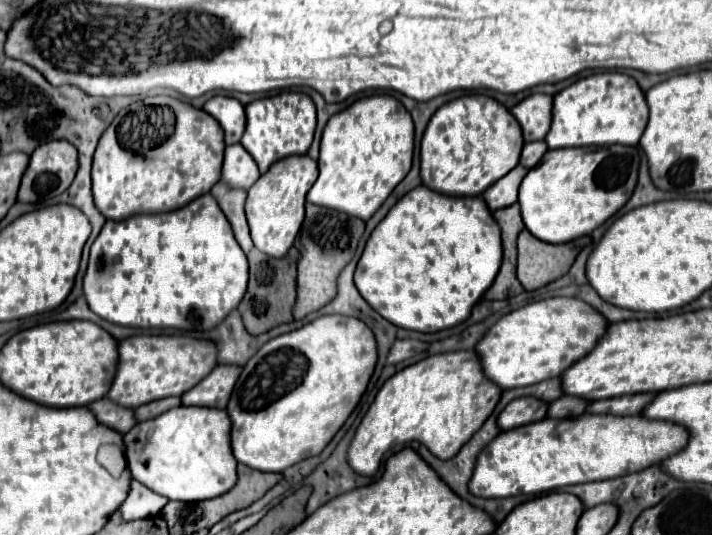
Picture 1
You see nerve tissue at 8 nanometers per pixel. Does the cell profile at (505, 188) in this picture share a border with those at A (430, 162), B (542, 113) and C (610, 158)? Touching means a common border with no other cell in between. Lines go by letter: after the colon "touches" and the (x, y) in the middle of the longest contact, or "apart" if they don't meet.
A: touches (499, 178)
B: apart
C: touches (520, 185)

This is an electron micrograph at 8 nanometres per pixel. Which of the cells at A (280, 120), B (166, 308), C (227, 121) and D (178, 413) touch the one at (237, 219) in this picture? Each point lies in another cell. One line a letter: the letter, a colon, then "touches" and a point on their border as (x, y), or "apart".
A: apart
B: touches (228, 222)
C: apart
D: apart

